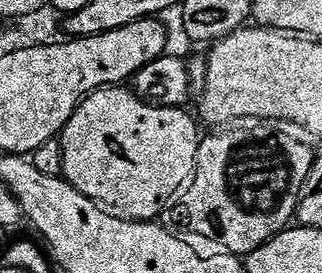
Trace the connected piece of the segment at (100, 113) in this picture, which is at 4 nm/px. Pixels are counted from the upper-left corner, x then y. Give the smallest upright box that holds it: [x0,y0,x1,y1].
[60,87,200,221]

